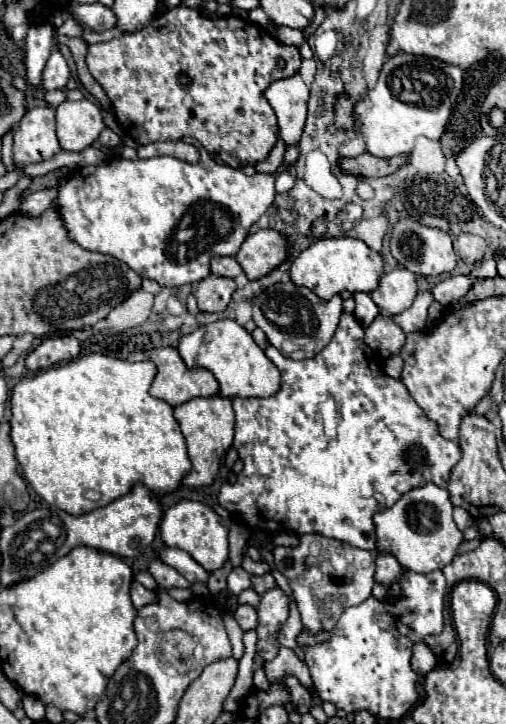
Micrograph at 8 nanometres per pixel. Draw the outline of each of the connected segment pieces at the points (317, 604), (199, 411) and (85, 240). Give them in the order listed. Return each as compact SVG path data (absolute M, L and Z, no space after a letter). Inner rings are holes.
M301 535L301 543L297 547L275 547L273 557L277 569L289 579L293 597L297 601L303 627L311 633L321 629L333 629L339 621L339 615L351 605L363 603L363 599L371 597L371 587L375 585L375 551L365 551L341 543L337 539L329 539L323 535Z
M211 397L211 399L191 399L183 405L177 405L173 409L175 413L175 419L181 427L181 433L185 437L185 443L187 443L187 453L189 453L189 459L191 459L191 465L193 465L193 471L187 473L183 479L181 479L181 485L183 487L203 487L203 485L211 485L215 475L217 475L217 469L219 469L219 463L223 459L223 455L227 453L227 449L231 447L233 443L233 423L235 423L235 417L233 417L233 407L231 407L231 399L227 397Z
M205 155L195 165L183 163L175 157L153 157L137 161L115 159L111 163L77 169L65 183L57 187L53 207L63 219L69 239L79 247L111 255L127 263L139 277L153 279L161 287L179 287L185 283L199 283L209 277L209 261L213 257L237 255L241 243L249 233L249 227L271 207L275 199L275 179L281 171L291 171L291 165L281 163L281 169L275 173L245 175L233 167L217 165L209 155ZM191 225L195 225L195 237L177 237L179 229L189 229Z

